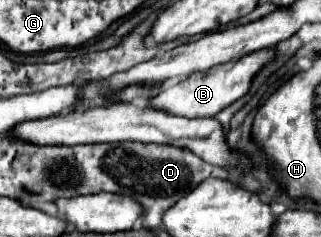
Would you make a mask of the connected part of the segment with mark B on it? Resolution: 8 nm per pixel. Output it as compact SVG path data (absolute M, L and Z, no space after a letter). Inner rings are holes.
M258 50L252 54L246 54L240 60L232 60L220 66L214 66L212 70L204 72L204 74L192 74L180 82L168 84L164 86L156 96L148 98L148 108L154 110L162 110L170 116L182 116L182 118L208 118L218 114L222 108L226 108L228 104L232 104L234 100L238 100L240 96L244 96L250 88L250 80L252 76L268 62L272 60L272 50Z

